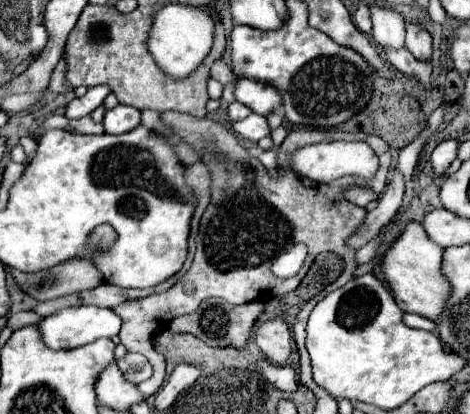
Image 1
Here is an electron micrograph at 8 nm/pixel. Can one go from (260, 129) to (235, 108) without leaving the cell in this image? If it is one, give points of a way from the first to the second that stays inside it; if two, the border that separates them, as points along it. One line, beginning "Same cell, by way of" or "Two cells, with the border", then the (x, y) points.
Two cells, with the border (229, 123), (246, 119), (246, 117), (248, 117), (248, 115), (251, 115), (253, 112)

